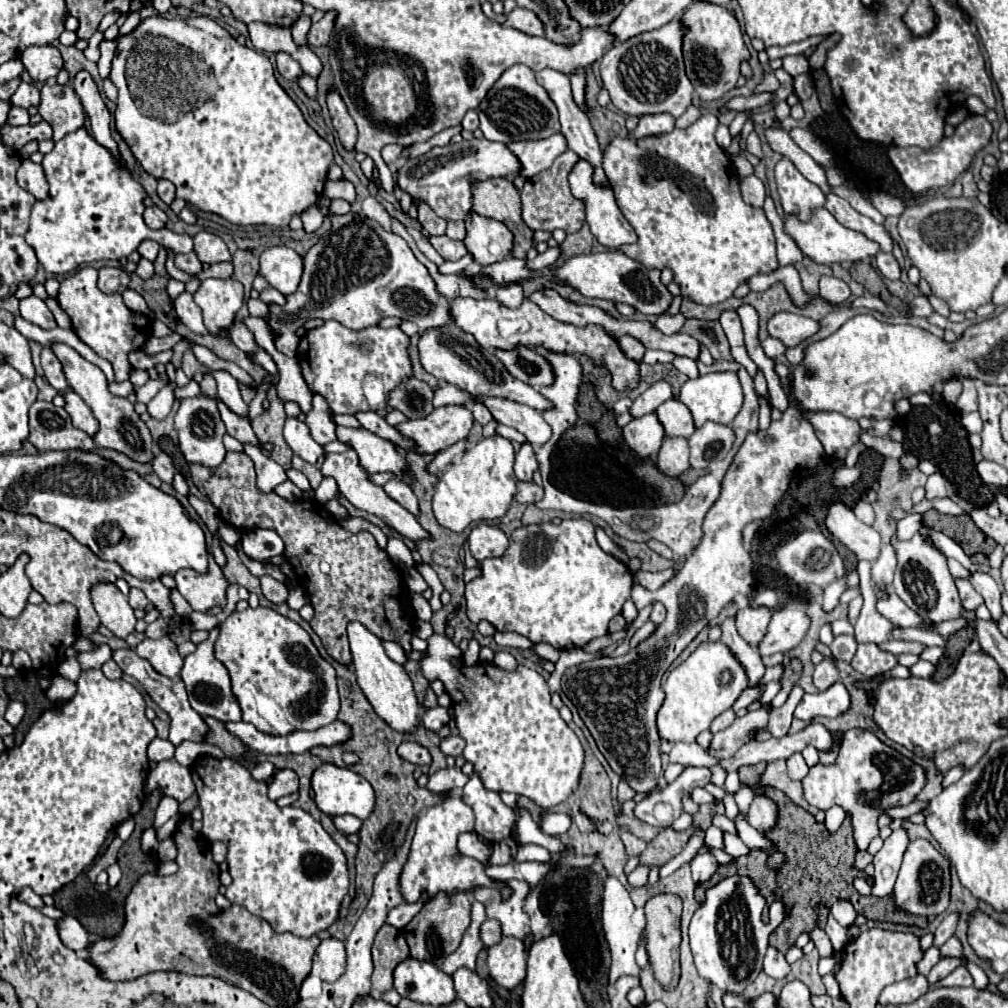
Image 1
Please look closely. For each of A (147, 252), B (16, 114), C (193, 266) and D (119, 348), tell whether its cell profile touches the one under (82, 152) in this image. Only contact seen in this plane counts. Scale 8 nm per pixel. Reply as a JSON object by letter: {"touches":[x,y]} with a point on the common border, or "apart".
{"A":{"touches":[149,239]},"B":"apart","C":{"touches":[184,253]},"D":{"touches":[79,267]}}

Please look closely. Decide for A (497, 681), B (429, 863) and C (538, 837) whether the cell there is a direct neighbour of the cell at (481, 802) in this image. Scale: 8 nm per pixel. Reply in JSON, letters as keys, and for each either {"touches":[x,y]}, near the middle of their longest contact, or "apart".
{"A":{"touches":[484,783]},"B":{"touches":[470,808]},"C":{"touches":[513,826]}}

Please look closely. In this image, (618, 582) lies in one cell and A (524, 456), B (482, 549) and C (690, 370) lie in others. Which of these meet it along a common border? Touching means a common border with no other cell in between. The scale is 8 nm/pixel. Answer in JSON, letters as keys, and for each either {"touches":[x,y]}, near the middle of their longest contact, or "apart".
{"A":"apart","B":{"touches":[497,556]},"C":"apart"}

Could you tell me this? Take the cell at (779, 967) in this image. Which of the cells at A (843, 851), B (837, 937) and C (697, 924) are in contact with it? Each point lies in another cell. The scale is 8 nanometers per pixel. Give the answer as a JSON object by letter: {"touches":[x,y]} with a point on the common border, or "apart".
{"A":{"touches":[777,949]},"B":"apart","C":{"touches":[764,957]}}

